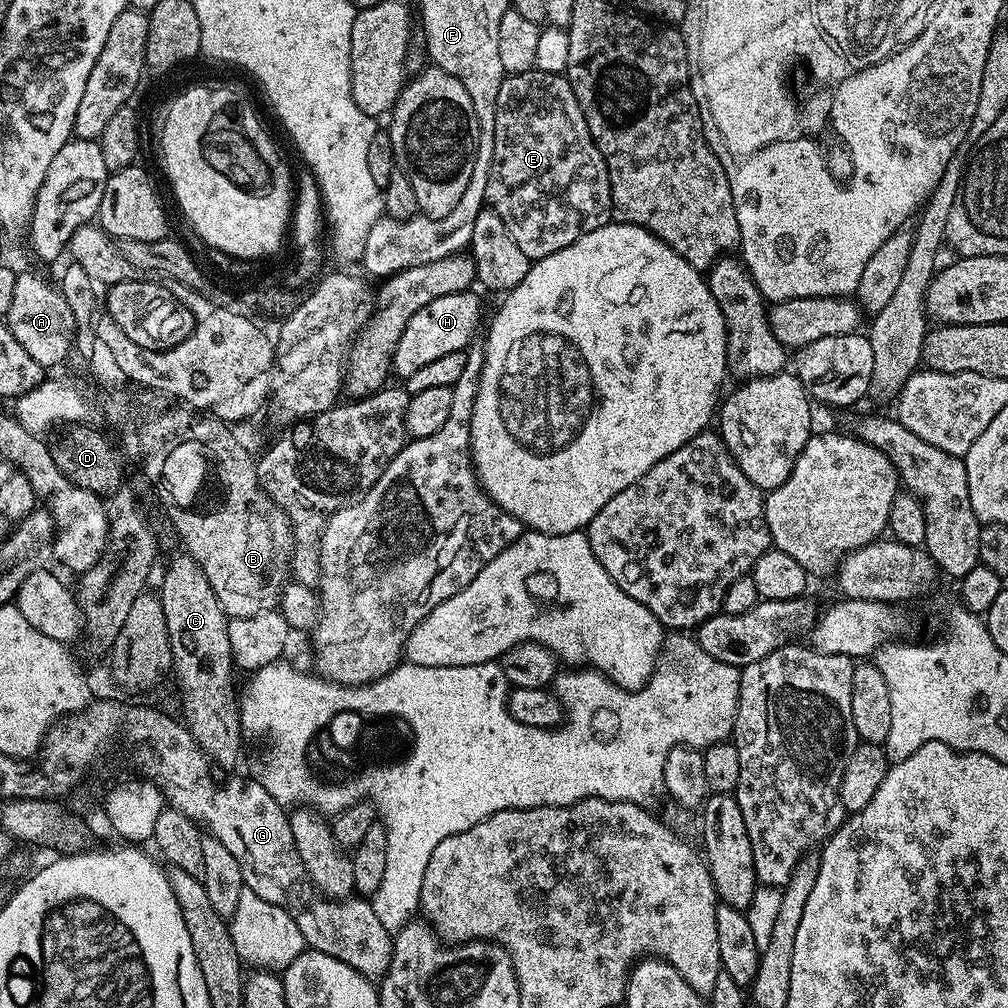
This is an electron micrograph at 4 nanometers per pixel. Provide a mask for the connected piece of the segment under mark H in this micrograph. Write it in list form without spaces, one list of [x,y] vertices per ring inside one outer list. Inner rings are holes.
[[[475,291],[455,292],[446,294],[442,298],[434,298],[410,322],[406,322],[406,330],[402,330],[402,338],[398,338],[398,346],[392,355],[392,372],[406,378],[414,374],[422,366],[443,358],[446,354],[463,352],[473,343],[476,331],[481,331],[480,300],[475,296]]]

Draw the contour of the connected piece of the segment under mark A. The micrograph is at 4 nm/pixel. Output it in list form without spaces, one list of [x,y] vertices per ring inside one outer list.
[[[17,271],[14,284],[14,299],[6,317],[8,329],[22,342],[22,350],[34,358],[45,370],[52,370],[74,352],[76,342],[76,320],[61,289],[51,284],[36,272]]]

